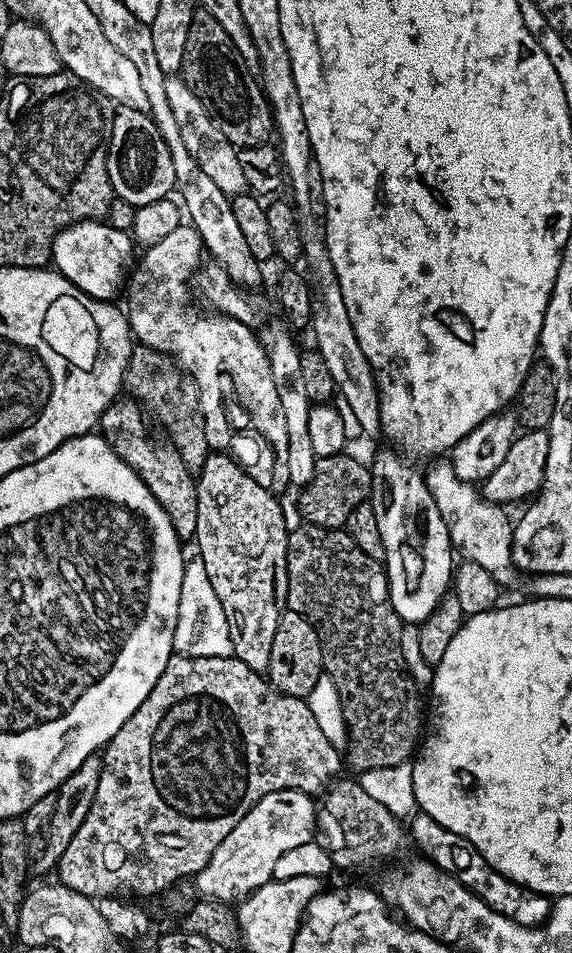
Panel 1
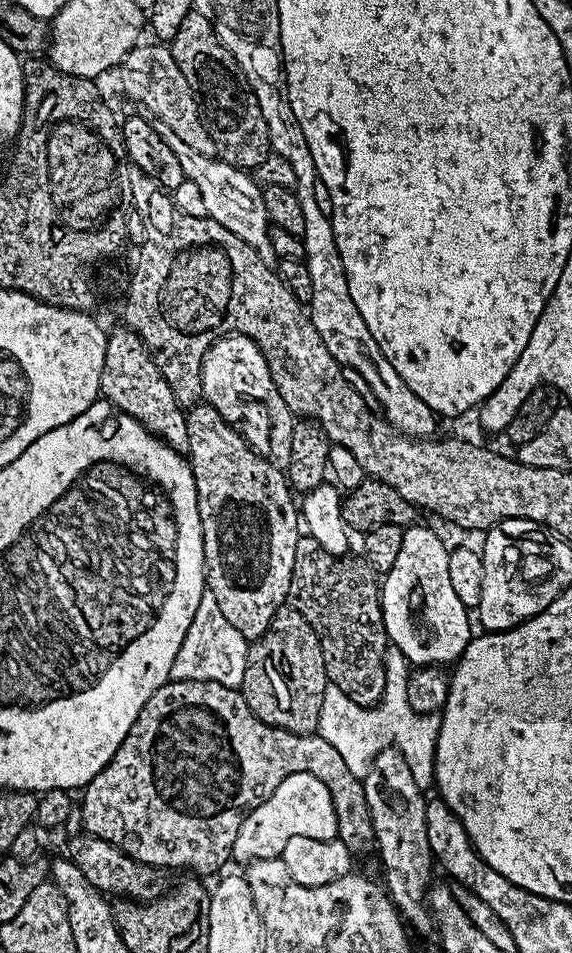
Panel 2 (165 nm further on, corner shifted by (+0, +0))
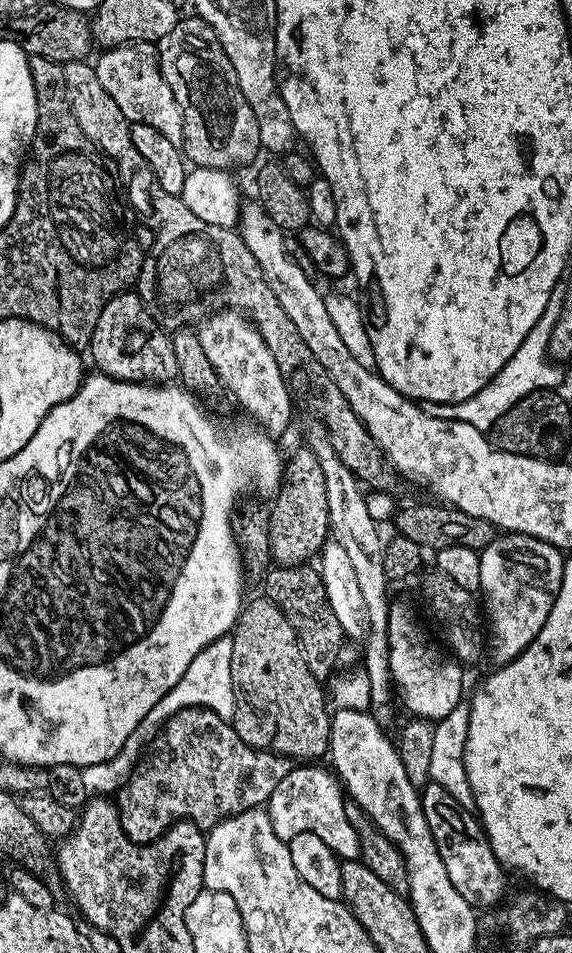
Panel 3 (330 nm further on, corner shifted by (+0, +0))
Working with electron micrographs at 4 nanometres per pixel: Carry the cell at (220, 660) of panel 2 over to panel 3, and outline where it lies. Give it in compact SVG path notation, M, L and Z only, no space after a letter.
M231 635L218 638L214 642L207 644L202 651L196 655L194 662L186 666L186 674L166 693L142 718L142 722L126 738L122 750L112 760L98 762L81 769L83 785L90 794L112 794L123 785L124 781L132 775L142 753L145 751L144 743L148 739L155 737L163 729L164 724L173 716L178 714L183 708L208 708L214 714L221 716L223 720L231 721L234 710L236 709L236 687L232 684L232 655L234 646L232 645Z

